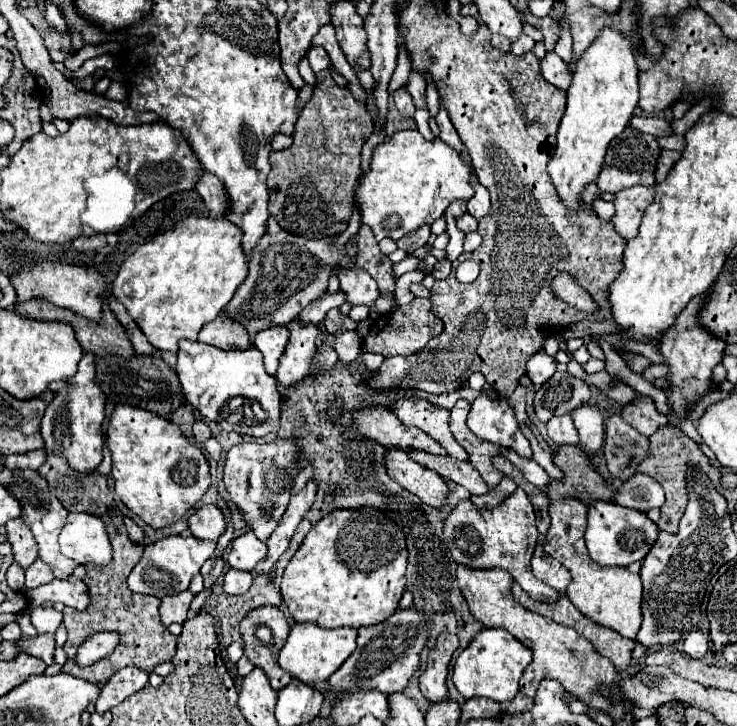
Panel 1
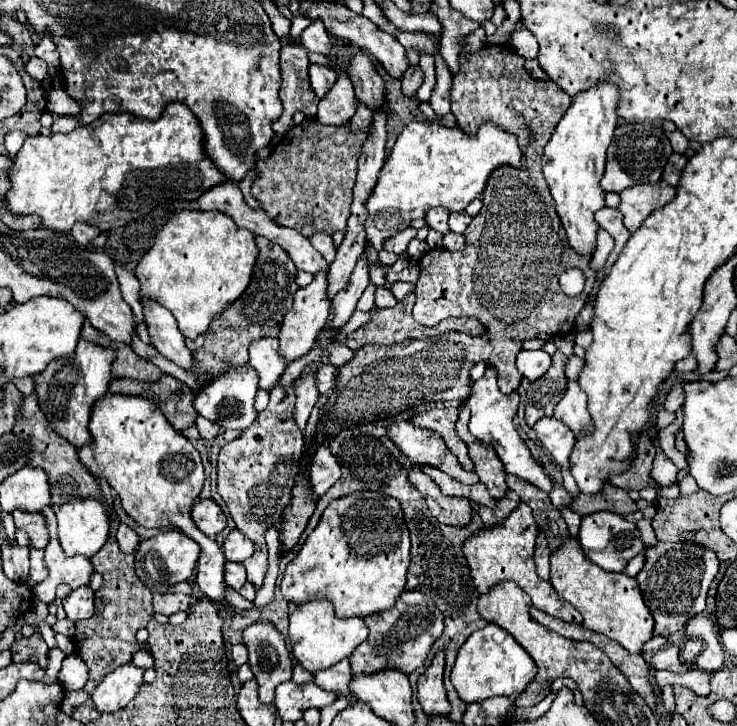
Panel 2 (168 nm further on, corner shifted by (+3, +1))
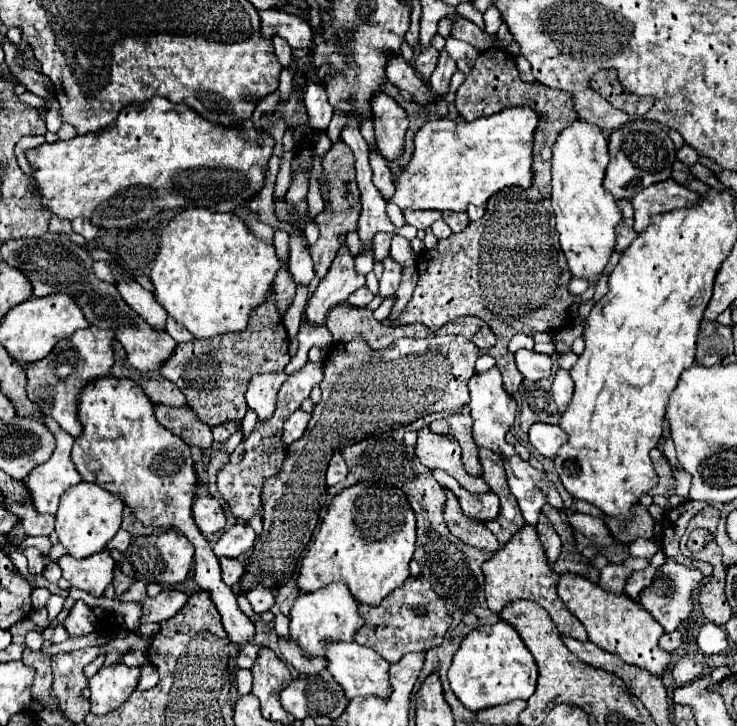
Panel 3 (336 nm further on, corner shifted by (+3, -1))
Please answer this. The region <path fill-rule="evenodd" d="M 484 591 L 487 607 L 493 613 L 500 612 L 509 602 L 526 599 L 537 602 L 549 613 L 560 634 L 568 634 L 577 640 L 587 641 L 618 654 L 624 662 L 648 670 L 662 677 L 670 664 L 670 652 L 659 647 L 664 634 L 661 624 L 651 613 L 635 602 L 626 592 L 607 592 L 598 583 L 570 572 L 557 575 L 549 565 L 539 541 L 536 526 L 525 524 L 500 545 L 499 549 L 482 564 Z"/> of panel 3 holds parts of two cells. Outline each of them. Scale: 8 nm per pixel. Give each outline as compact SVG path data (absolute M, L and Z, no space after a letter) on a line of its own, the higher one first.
M525 524L509 538L508 542L500 545L499 549L482 564L484 575L484 591L487 607L493 613L500 612L509 602L526 599L537 602L549 613L554 626L560 634L568 634L577 640L587 641L588 634L583 624L577 619L564 602L559 598L557 582L559 575L553 571L545 556L545 551L539 541L536 526Z
M570 572L559 575L556 590L571 614L583 624L590 642L603 650L618 654L627 664L639 666L656 676L664 675L671 659L670 652L659 647L659 638L664 631L640 602L635 602L624 591L607 592L598 583Z

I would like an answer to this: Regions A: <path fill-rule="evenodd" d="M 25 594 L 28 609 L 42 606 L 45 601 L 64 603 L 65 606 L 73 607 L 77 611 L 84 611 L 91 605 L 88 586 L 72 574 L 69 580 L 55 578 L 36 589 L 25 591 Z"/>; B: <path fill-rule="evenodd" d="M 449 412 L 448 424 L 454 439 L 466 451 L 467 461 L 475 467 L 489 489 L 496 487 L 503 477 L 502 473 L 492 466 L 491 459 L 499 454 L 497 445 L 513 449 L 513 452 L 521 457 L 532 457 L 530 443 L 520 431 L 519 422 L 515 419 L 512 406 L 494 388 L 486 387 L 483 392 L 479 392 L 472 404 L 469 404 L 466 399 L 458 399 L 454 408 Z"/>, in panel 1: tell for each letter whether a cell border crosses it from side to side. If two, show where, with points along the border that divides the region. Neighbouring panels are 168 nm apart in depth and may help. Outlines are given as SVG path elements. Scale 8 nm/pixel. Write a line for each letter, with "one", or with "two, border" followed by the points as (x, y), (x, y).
A: one
B: two, border (471, 404), (465, 423), (476, 435), (497, 444)

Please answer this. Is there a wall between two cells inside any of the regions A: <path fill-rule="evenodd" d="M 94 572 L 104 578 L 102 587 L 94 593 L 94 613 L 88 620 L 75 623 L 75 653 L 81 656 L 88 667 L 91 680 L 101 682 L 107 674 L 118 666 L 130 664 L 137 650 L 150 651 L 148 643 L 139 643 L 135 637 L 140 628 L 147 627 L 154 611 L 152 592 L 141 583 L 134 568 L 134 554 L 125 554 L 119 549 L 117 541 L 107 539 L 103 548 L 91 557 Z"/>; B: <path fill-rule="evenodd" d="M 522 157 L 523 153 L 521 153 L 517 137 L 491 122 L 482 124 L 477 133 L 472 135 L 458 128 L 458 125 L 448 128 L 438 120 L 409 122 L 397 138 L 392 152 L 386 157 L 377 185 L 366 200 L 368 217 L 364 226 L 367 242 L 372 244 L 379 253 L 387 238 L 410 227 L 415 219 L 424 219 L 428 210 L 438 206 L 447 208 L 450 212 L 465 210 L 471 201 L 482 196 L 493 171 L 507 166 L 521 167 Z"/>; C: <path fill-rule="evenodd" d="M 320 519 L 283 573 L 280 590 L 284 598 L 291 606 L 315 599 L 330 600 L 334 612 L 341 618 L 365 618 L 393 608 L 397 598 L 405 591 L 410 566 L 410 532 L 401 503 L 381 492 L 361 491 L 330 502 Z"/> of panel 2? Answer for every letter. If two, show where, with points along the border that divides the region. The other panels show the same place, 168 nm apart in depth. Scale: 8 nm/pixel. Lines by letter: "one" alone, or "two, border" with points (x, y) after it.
A: one
B: one
C: one

